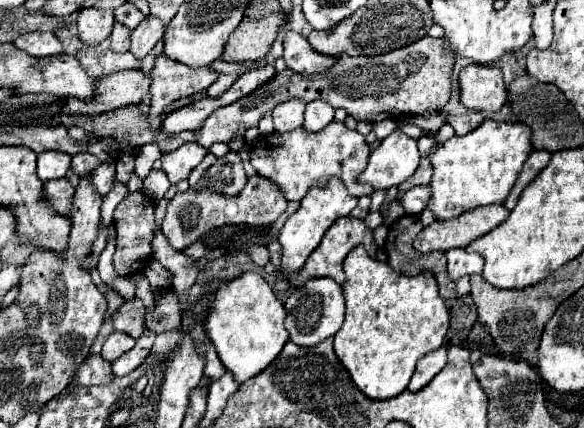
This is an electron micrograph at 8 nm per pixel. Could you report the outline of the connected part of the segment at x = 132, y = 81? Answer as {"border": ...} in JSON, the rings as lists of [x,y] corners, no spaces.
{"border":[[[123,70],[97,80],[97,96],[89,102],[67,98],[65,114],[101,114],[129,104],[141,104],[149,92],[151,76],[141,70]]]}

